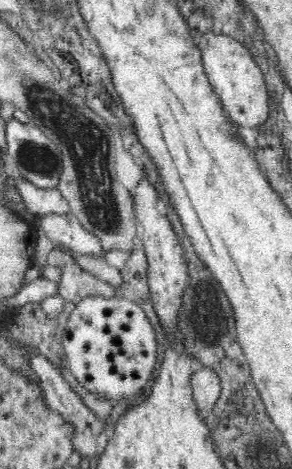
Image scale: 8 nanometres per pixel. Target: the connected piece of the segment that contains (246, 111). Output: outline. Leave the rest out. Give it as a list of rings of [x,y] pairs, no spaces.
[[[206,30],[200,37],[197,47],[208,81],[229,118],[246,127],[248,131],[255,131],[256,127],[263,124],[268,117],[269,96],[262,69],[248,48],[232,36],[216,35],[211,30]]]

